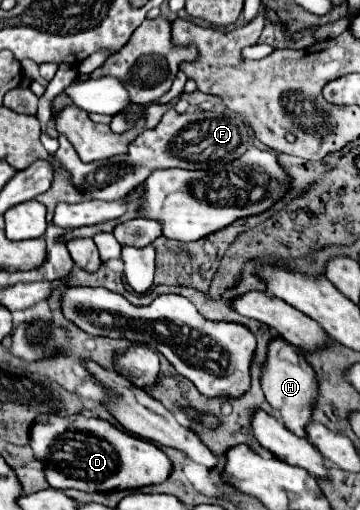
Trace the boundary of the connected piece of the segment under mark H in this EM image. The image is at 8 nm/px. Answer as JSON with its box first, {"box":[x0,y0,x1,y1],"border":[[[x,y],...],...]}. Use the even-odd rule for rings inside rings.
{"box":[262,340,316,436],"border":[[[272,340],[268,344],[266,360],[262,364],[262,390],[272,408],[278,408],[282,414],[282,420],[288,430],[292,430],[296,436],[306,436],[304,426],[310,422],[312,404],[316,400],[316,376],[312,366],[304,360],[302,352],[292,346],[286,340]]]}

